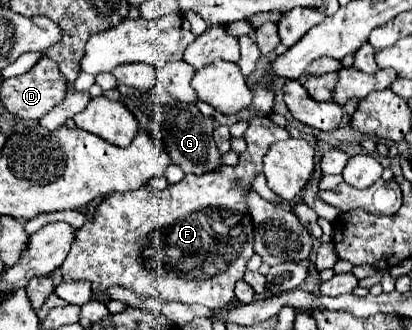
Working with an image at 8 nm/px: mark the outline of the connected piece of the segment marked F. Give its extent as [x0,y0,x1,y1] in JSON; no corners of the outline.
[61,117,289,309]

